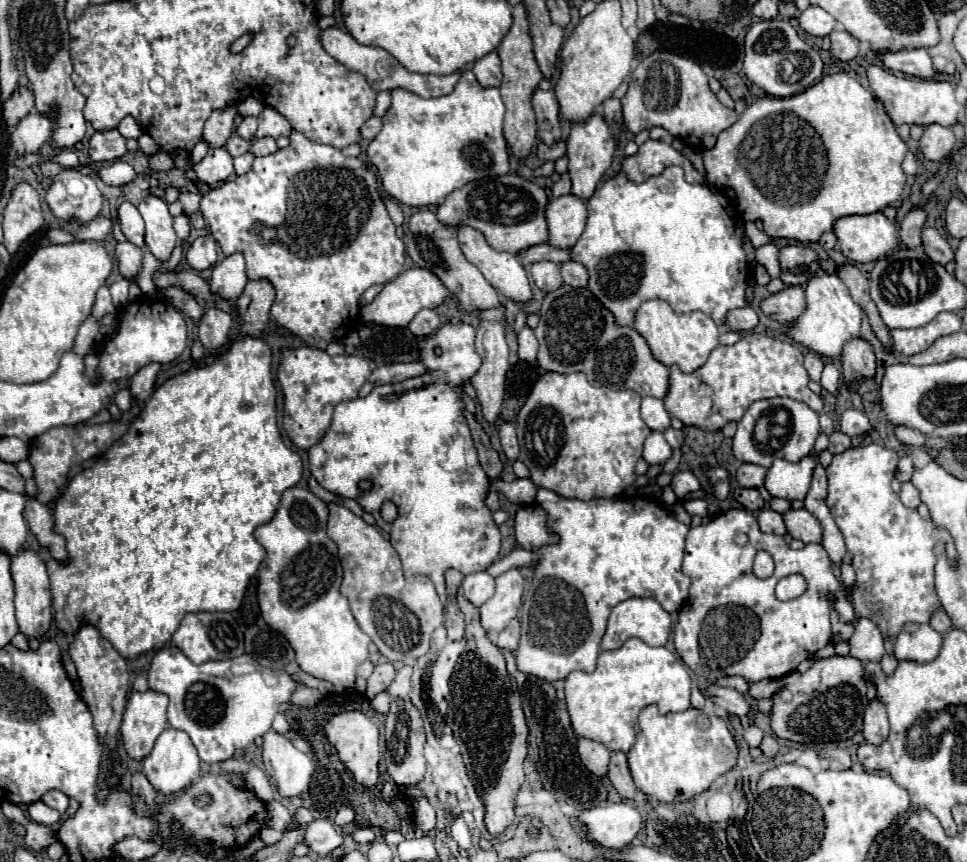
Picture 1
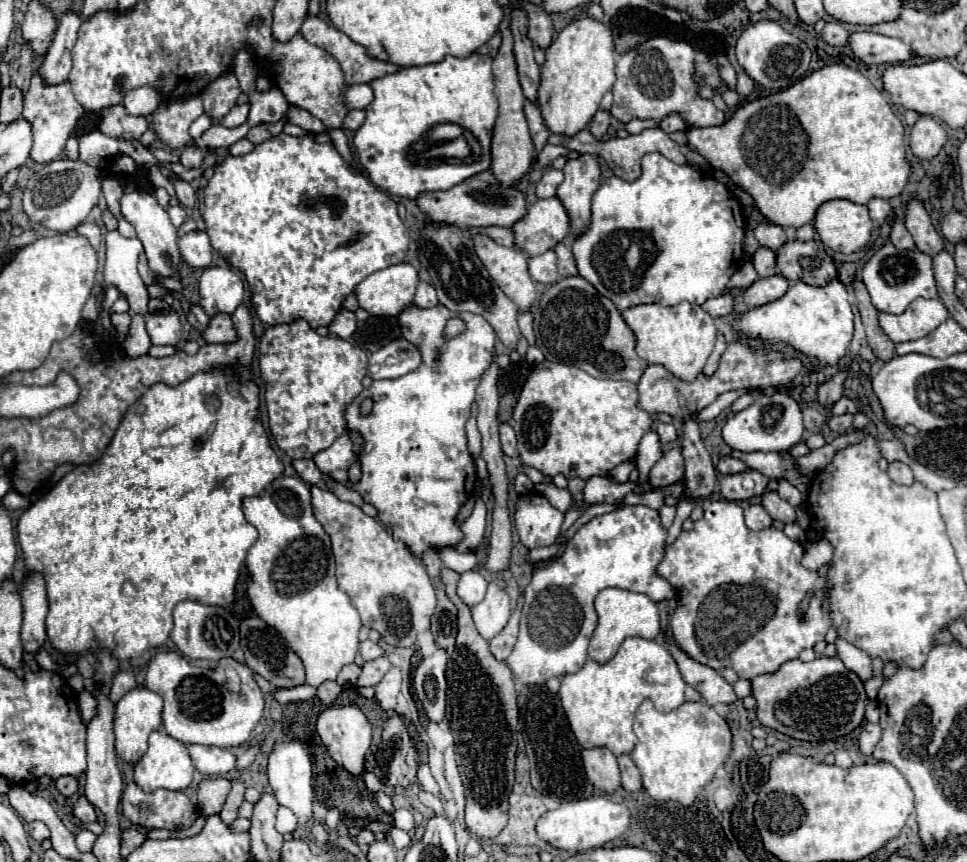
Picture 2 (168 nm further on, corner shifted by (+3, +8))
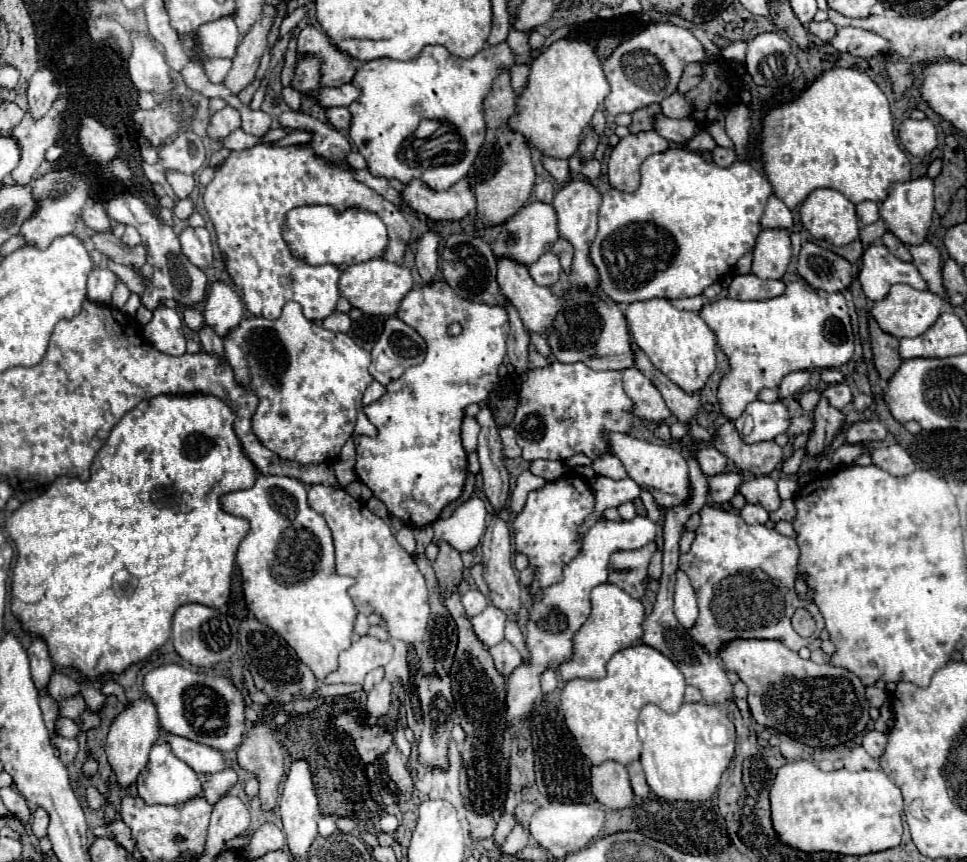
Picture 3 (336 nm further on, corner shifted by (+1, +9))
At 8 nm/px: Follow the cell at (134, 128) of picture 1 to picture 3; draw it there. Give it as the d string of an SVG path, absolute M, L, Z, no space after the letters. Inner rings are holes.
M133 36L133 54L127 68L137 90L167 94L173 88L169 66L149 36Z

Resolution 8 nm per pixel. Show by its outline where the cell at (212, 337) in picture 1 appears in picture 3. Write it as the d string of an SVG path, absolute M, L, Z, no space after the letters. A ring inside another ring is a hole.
M287 302L279 320L245 318L223 344L225 360L233 368L237 384L253 390L259 398L259 406L251 420L257 440L283 460L299 464L335 462L345 442L353 436L363 392L373 382L373 376L369 374L371 354L359 348L347 334L325 330L317 322L307 320L297 302Z

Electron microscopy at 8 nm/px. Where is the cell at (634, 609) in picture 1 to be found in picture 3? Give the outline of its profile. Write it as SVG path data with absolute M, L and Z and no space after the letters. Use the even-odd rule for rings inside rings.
M613 584L595 586L591 590L591 614L585 620L585 624L573 634L573 656L567 662L561 662L557 668L561 680L569 682L575 678L587 680L603 678L609 658L641 638L643 618L645 610L639 600L631 598L627 592L619 590Z

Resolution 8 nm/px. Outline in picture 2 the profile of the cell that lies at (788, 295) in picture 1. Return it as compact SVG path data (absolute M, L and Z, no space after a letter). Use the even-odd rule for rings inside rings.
M773 275L767 279L757 279L747 291L745 291L745 303L749 307L761 307L767 305L779 297L783 297L789 289L789 281L783 275Z

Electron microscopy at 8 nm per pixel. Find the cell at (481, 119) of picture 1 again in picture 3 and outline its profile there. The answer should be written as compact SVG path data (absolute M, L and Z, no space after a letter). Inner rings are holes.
M507 42L497 46L487 46L473 58L457 58L447 52L443 46L425 46L417 58L413 60L393 60L393 58L377 58L365 62L353 76L351 84L361 90L359 98L351 102L347 108L351 112L349 136L355 142L359 154L369 164L369 172L383 178L397 178L399 182L409 182L411 178L419 178L429 184L433 190L447 190L455 182L459 182L479 146L485 138L485 118L483 118L483 100L493 86L493 80L509 70L515 64L515 54ZM423 118L441 120L451 124L465 142L463 156L453 164L439 164L439 160L407 160L403 158L401 146L403 140L413 136L419 122Z

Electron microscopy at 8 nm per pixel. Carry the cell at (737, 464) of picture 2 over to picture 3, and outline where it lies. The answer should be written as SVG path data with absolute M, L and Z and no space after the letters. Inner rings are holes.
M699 448L693 456L705 476L721 474L727 466L727 458L723 458L723 454L719 454L715 448Z

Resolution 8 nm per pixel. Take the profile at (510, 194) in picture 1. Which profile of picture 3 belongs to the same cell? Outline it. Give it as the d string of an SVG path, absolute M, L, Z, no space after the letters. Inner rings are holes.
M413 178L403 186L401 198L411 210L431 220L461 220L475 210L475 198L465 178L443 192L431 190L425 182Z

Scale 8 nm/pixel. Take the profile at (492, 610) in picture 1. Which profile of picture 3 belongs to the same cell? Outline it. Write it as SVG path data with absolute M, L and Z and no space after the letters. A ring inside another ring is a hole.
M487 606L479 616L471 618L471 628L475 636L487 646L495 646L503 642L503 630L505 630L505 614L501 610L495 610L493 606Z

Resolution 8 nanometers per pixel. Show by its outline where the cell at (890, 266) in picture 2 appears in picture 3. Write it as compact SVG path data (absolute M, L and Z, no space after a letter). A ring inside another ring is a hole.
M869 244L861 256L861 264L859 282L865 296L873 302L883 300L893 284L907 284L917 290L927 290L927 282L923 282L915 266L897 260L883 244Z

